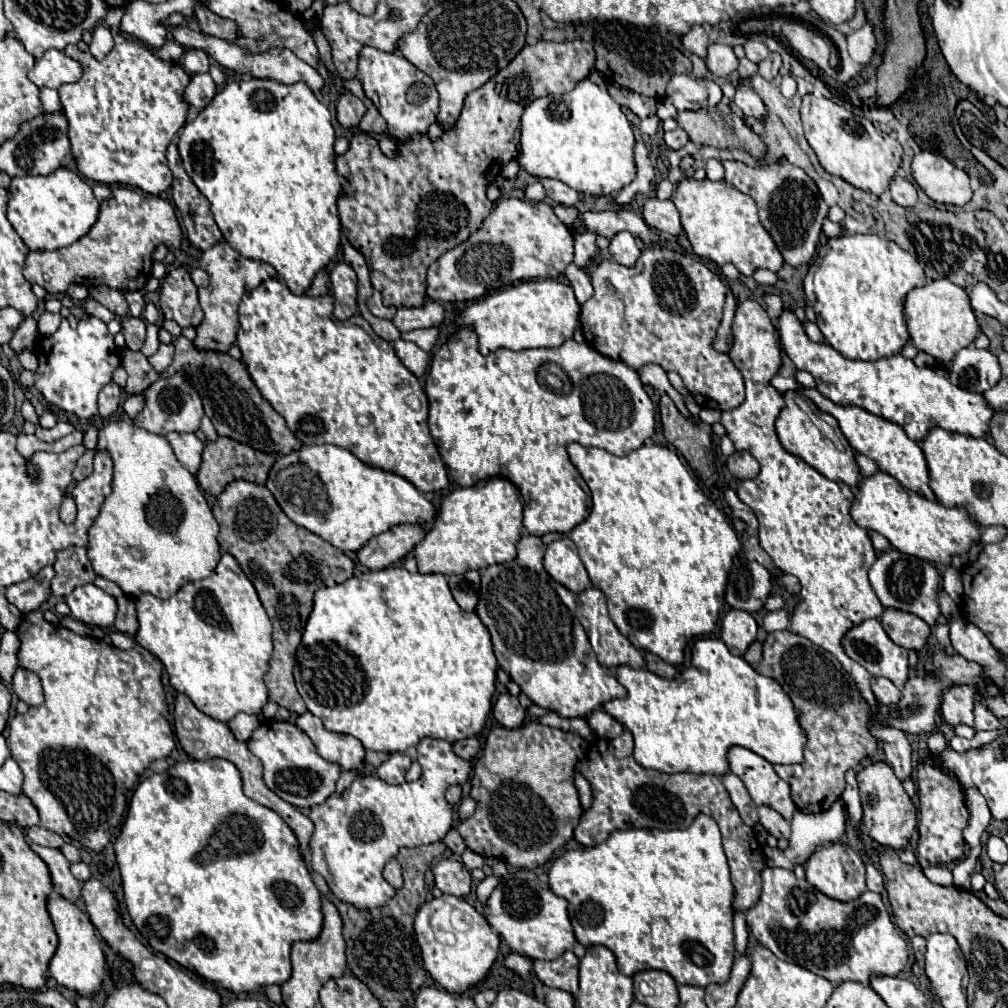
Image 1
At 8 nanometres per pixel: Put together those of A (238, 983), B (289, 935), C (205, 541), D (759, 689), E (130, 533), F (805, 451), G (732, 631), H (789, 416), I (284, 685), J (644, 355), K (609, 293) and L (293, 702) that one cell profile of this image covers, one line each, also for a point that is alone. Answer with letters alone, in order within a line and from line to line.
A B
C E
D
F H
G
I L
J K

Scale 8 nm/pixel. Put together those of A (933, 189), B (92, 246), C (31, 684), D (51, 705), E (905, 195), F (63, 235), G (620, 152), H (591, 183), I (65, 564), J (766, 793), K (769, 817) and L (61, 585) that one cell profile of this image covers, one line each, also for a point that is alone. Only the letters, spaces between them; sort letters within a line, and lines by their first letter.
A
B
C
D
E
F
G H
I L
J
K

